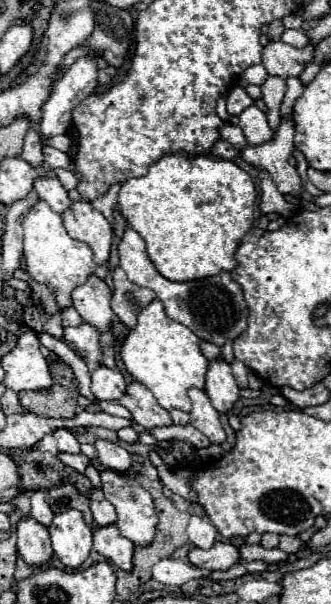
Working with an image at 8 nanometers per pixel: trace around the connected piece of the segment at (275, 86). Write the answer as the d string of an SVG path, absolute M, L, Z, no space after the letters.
M268 76L266 82L260 86L262 88L262 98L268 106L268 124L272 130L278 130L280 126L280 102L284 98L284 92L286 92L286 80L284 78L278 78L278 76Z

